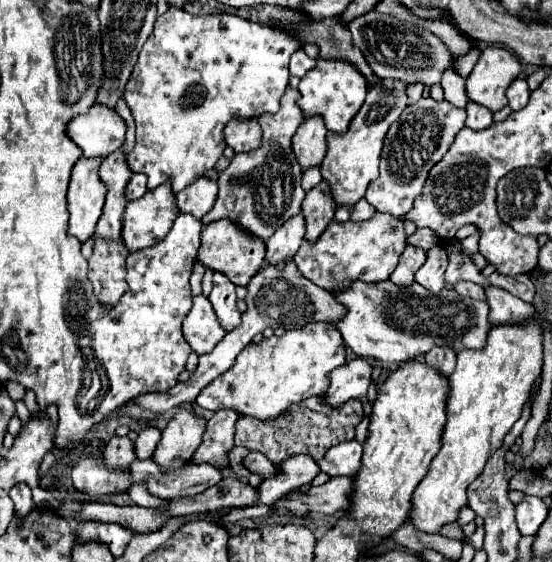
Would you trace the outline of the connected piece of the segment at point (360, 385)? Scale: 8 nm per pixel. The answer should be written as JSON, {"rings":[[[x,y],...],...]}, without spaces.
{"rings":[[[365,359],[347,361],[343,367],[337,367],[335,371],[331,371],[329,387],[323,393],[323,399],[327,399],[327,405],[335,409],[343,405],[347,399],[361,399],[364,414],[370,417],[372,405],[367,399],[367,387],[371,383],[371,371],[373,367]]]}

